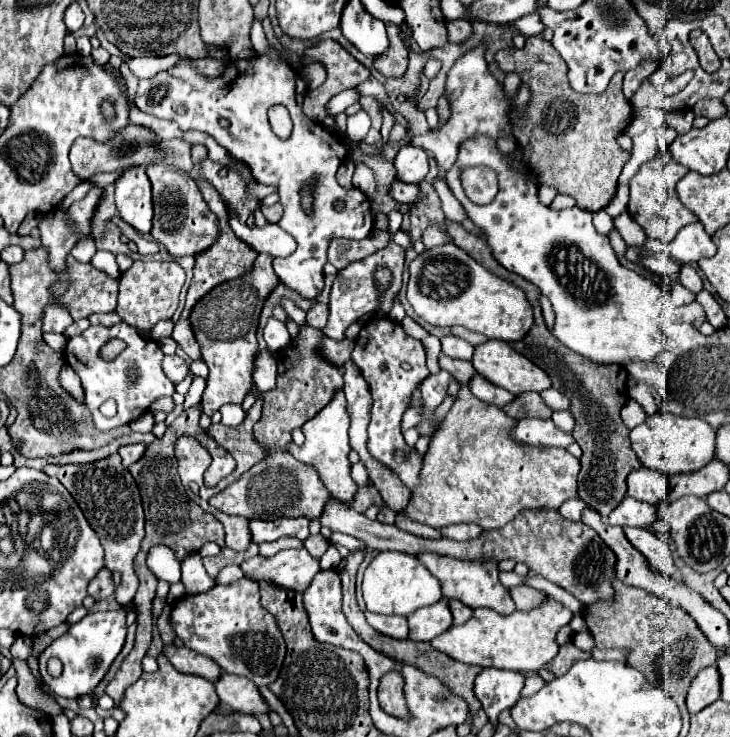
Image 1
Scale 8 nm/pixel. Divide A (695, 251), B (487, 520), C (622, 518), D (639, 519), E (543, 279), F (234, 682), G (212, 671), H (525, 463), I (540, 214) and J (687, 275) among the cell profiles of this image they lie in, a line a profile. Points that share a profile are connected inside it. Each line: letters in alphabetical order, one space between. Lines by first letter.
A
B H
C D
E I
F
G
J

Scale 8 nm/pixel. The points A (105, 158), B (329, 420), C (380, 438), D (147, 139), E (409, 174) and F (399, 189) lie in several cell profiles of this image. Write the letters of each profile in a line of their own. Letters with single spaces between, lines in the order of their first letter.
A D
B
C
E
F

